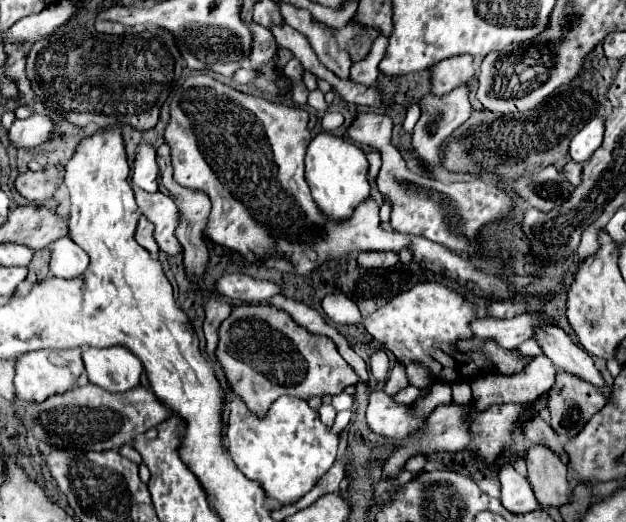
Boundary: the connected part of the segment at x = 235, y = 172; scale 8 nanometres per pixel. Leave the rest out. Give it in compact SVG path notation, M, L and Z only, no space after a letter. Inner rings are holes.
M194 74L194 76L190 76L190 78L186 78L186 80L182 82L182 86L174 92L174 98L170 100L170 124L168 124L164 136L166 136L166 144L172 148L174 180L176 180L178 184L182 184L182 186L196 188L196 190L204 190L204 192L210 196L210 200L212 200L212 212L210 212L210 218L208 218L208 228L204 230L204 234L206 234L210 240L214 240L216 244L222 244L222 246L226 246L226 248L230 248L230 250L242 254L248 262L256 262L258 258L262 258L262 260L264 260L264 266L276 268L276 270L280 270L280 272L292 272L292 274L298 274L298 276L306 276L306 274L310 274L312 270L316 270L320 264L324 264L326 260L342 258L342 256L350 254L352 250L392 250L392 252L400 252L404 246L410 246L410 248L412 248L412 254L414 254L414 258L416 258L416 262L420 262L424 268L434 270L434 272L444 272L444 274L448 274L452 280L456 280L456 282L460 282L460 284L472 288L474 292L478 292L478 294L482 294L482 296L490 296L490 294L496 292L496 296L500 296L500 298L514 298L514 294L510 292L510 288L508 288L500 278L494 278L494 276L488 276L488 274L478 272L468 260L462 260L458 254L450 252L448 248L444 248L444 246L440 246L440 244L434 244L434 242L430 242L430 240L426 240L426 238L422 238L422 236L398 234L398 232L384 232L384 230L380 228L378 206L376 206L376 202L374 202L372 198L366 200L364 204L360 204L360 206L356 208L354 216L352 216L350 220L346 220L346 222L332 222L332 220L324 218L324 216L318 212L318 206L312 202L310 188L306 186L306 180L304 180L304 156L306 156L306 148L308 148L308 144L310 144L310 132L306 130L306 124L308 124L308 112L306 112L306 110L302 110L302 108L288 108L288 106L284 106L284 104L274 104L274 102L268 102L268 100L258 98L258 96L242 94L242 92L230 88L230 86L220 84L218 80L214 80L214 78L206 76L206 74ZM274 256L282 256L282 258L286 258L288 262L286 262L286 264L270 264L270 258L274 258Z

